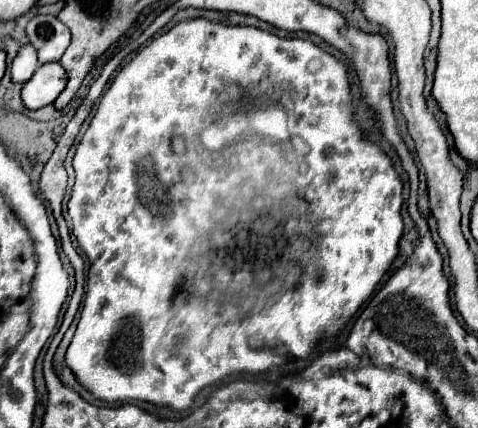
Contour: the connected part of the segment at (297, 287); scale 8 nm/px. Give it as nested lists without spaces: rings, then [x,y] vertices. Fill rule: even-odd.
[[[190,19],[190,21],[182,21],[182,23],[178,23],[178,25],[174,25],[174,27],[172,27],[172,29],[170,29],[170,31],[166,31],[166,33],[164,33],[164,35],[160,35],[160,37],[156,37],[156,39],[152,39],[152,43],[150,43],[150,45],[146,45],[146,47],[142,47],[142,49],[140,49],[140,53],[138,53],[138,55],[136,55],[136,57],[134,57],[134,59],[132,59],[132,61],[130,61],[130,63],[128,63],[128,65],[124,65],[124,67],[122,67],[122,71],[120,71],[120,73],[118,73],[118,75],[116,75],[116,77],[114,77],[114,81],[112,81],[112,85],[110,85],[110,89],[108,89],[108,91],[106,91],[106,93],[104,93],[104,97],[102,97],[102,99],[100,99],[100,105],[98,105],[98,109],[96,109],[96,115],[94,115],[94,119],[92,119],[92,121],[90,121],[90,127],[88,127],[88,131],[86,131],[86,133],[84,133],[84,137],[82,137],[82,141],[80,141],[80,143],[78,143],[78,147],[76,147],[76,155],[74,155],[74,171],[76,171],[76,183],[74,183],[74,187],[72,187],[72,197],[70,197],[70,203],[68,203],[68,213],[70,213],[70,219],[72,219],[72,233],[74,233],[74,235],[76,235],[76,241],[78,241],[78,245],[80,245],[80,247],[82,247],[82,251],[84,251],[84,253],[86,253],[86,257],[88,257],[88,261],[90,261],[90,269],[88,269],[88,281],[86,281],[86,293],[84,293],[84,301],[82,301],[82,313],[80,313],[80,321],[78,321],[78,327],[76,327],[76,333],[74,333],[74,339],[72,339],[72,343],[70,343],[70,347],[68,347],[68,351],[66,351],[66,363],[68,363],[68,367],[70,367],[70,369],[72,369],[72,371],[74,371],[74,375],[76,375],[76,377],[78,377],[78,381],[80,381],[80,383],[82,383],[82,385],[84,385],[84,387],[86,387],[86,389],[88,389],[88,391],[90,391],[90,393],[92,393],[92,395],[94,395],[94,397],[98,397],[98,399],[102,399],[102,401],[108,401],[108,403],[114,403],[114,401],[134,401],[134,399],[142,399],[142,401],[150,401],[150,403],[156,403],[156,405],[168,405],[168,407],[172,407],[172,409],[174,409],[174,411],[184,411],[184,409],[188,409],[188,407],[190,407],[190,405],[192,405],[192,401],[194,401],[194,397],[196,397],[196,393],[198,393],[198,391],[200,391],[200,389],[204,389],[204,387],[206,387],[206,385],[212,385],[212,383],[216,383],[216,381],[222,381],[222,379],[226,379],[226,377],[228,377],[228,375],[232,375],[232,373],[242,373],[242,371],[246,371],[246,373],[262,373],[262,371],[266,371],[266,369],[270,369],[270,367],[272,367],[272,365],[280,365],[280,363],[284,363],[284,361],[286,361],[286,359],[288,359],[288,357],[302,357],[302,359],[304,359],[304,357],[308,357],[308,355],[310,355],[310,349],[312,349],[312,347],[314,347],[314,343],[316,343],[316,341],[318,341],[318,339],[322,339],[322,337],[334,337],[334,335],[336,335],[336,333],[338,333],[338,331],[340,331],[340,329],[342,329],[342,327],[344,327],[344,325],[346,325],[346,321],[348,321],[348,319],[350,319],[350,317],[352,317],[352,315],[354,315],[354,313],[356,313],[356,311],[358,311],[358,309],[360,309],[360,307],[362,307],[362,305],[364,305],[364,303],[366,303],[366,301],[368,301],[368,299],[370,299],[370,297],[372,297],[372,293],[374,293],[374,289],[376,289],[376,285],[378,285],[378,283],[380,283],[380,279],[382,279],[382,275],[384,275],[384,273],[386,273],[386,269],[388,269],[388,267],[390,267],[390,263],[392,263],[392,261],[394,261],[394,257],[396,257],[396,253],[398,253],[398,241],[400,241],[400,235],[402,235],[402,229],[404,229],[404,223],[402,223],[402,217],[400,217],[400,207],[402,207],[402,179],[400,179],[400,177],[398,177],[398,175],[396,175],[396,171],[394,171],[394,167],[392,167],[392,163],[390,163],[390,159],[388,159],[388,157],[386,157],[386,155],[384,155],[384,151],[382,151],[382,149],[380,149],[380,147],[378,147],[378,145],[376,145],[376,143],[370,143],[370,141],[364,141],[364,139],[362,139],[362,135],[360,135],[360,129],[358,129],[358,125],[356,125],[356,123],[354,123],[354,119],[352,119],[352,95],[350,95],[350,81],[348,81],[348,73],[346,73],[346,67],[344,67],[344,65],[342,65],[342,63],[340,63],[340,61],[338,61],[338,59],[334,59],[334,57],[332,57],[332,55],[328,55],[328,53],[326,53],[326,51],[324,51],[324,49],[320,49],[320,47],[318,47],[318,45],[314,45],[314,43],[312,43],[312,41],[308,41],[308,39],[292,39],[292,37],[278,37],[278,35],[274,35],[274,33],[268,33],[268,31],[262,31],[262,29],[256,29],[256,27],[228,27],[228,25],[220,25],[220,23],[210,23],[210,21],[206,21],[206,19]],[[292,105],[296,105],[296,113],[292,113],[292,127],[290,127],[290,139],[288,139],[288,115],[290,115],[290,109],[292,109]],[[250,139],[252,139],[252,141],[256,141],[256,145],[272,145],[272,143],[274,143],[274,145],[276,145],[276,143],[280,143],[280,141],[286,141],[286,139],[288,139],[288,141],[286,141],[286,147],[274,147],[274,151],[276,151],[276,153],[274,153],[274,155],[276,155],[276,159],[272,159],[272,163],[258,163],[258,167],[244,167],[244,165],[242,165],[242,163],[240,163],[240,159],[236,159],[236,161],[232,161],[232,159],[230,159],[230,157],[228,157],[228,153],[240,153],[240,143],[242,143],[242,145],[244,145],[244,143],[248,143],[248,141],[250,141]],[[258,221],[260,221],[260,223],[261,223],[261,224],[262,224],[262,227],[263,227],[263,229],[260,229],[260,245],[272,245],[272,261],[264,261],[264,265],[260,265],[260,273],[259,273],[259,274],[255,274],[255,273],[254,273],[254,269],[256,269],[256,265],[258,265]]]

